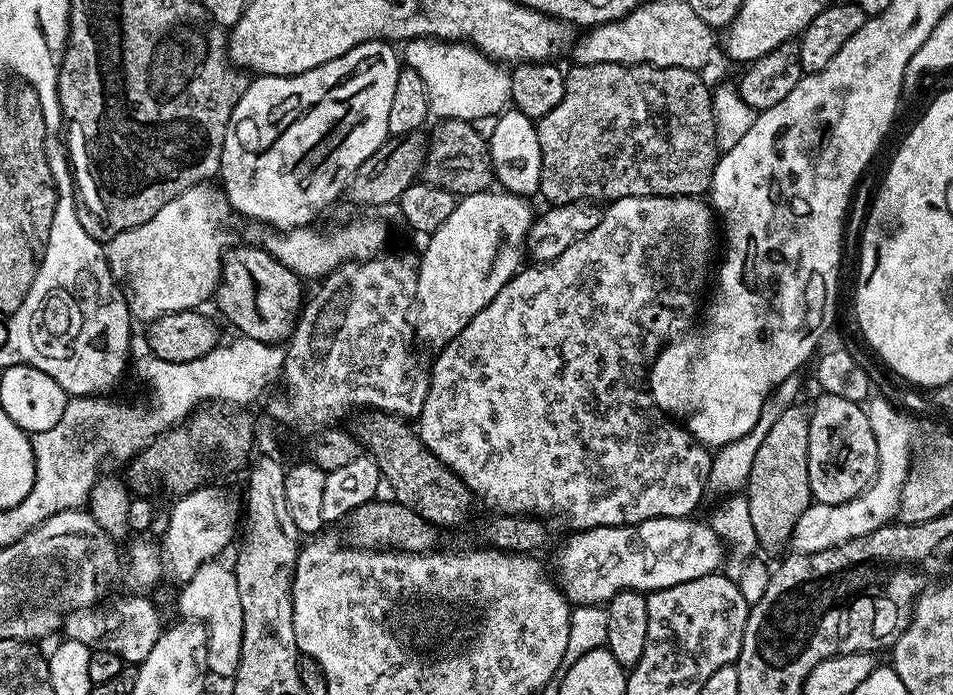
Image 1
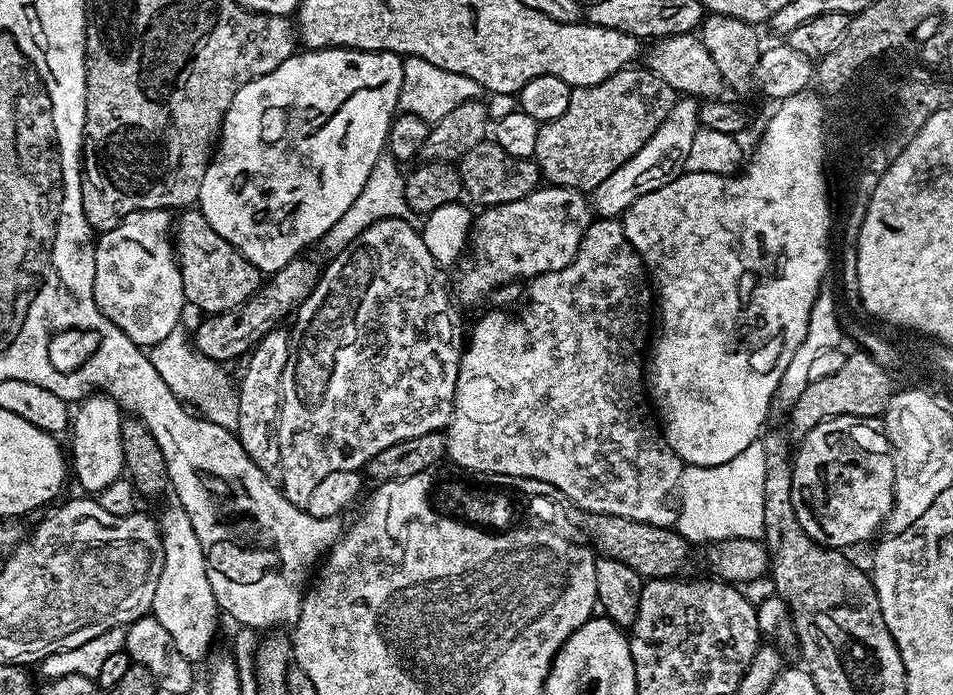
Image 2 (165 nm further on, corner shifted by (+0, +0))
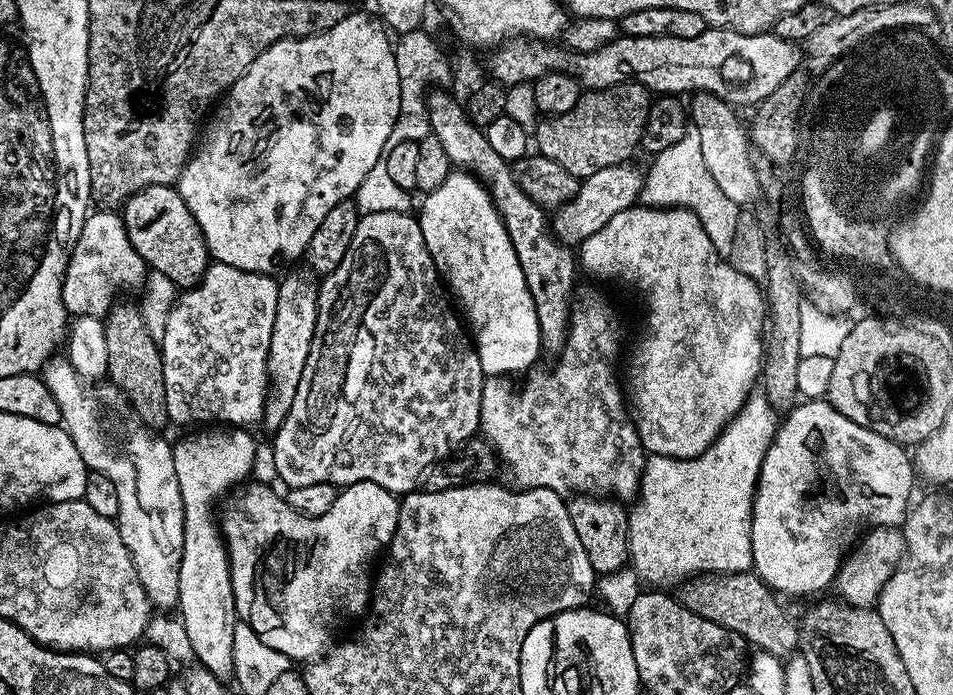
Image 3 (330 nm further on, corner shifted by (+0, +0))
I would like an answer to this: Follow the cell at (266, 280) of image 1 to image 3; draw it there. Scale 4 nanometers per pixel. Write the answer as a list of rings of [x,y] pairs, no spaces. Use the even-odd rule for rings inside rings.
[[[173,185],[146,186],[123,201],[123,208],[122,219],[130,242],[151,271],[164,274],[180,290],[200,283],[208,269],[210,253],[198,222]]]

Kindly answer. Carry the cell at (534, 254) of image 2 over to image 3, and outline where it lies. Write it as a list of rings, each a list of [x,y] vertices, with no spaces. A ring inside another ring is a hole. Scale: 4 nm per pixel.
[[[615,164],[598,170],[597,174],[587,176],[581,181],[574,198],[557,209],[550,222],[553,232],[564,244],[578,246],[595,231],[606,226],[615,214],[633,207],[639,201],[644,176],[633,166],[632,164]]]

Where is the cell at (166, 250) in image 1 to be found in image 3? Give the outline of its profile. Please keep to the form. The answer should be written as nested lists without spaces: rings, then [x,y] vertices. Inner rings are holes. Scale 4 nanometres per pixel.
[[[89,211],[80,231],[75,233],[74,243],[68,253],[68,264],[64,267],[62,302],[73,316],[94,315],[101,318],[108,315],[114,303],[112,291],[121,284],[124,288],[137,288],[144,284],[146,265],[144,259],[134,250],[124,228],[124,221],[112,212]]]

